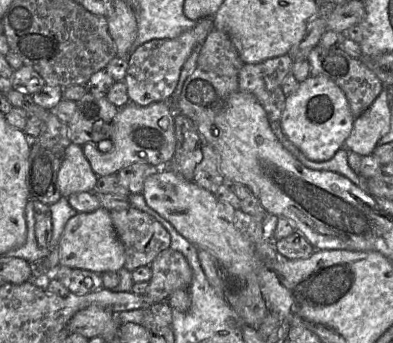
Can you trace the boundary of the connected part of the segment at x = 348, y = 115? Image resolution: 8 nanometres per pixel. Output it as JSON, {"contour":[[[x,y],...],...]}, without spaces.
{"contour":[[[309,76],[299,84],[298,89],[286,97],[280,123],[286,137],[310,160],[327,161],[344,146],[353,129],[354,117],[344,92],[324,76]]]}

